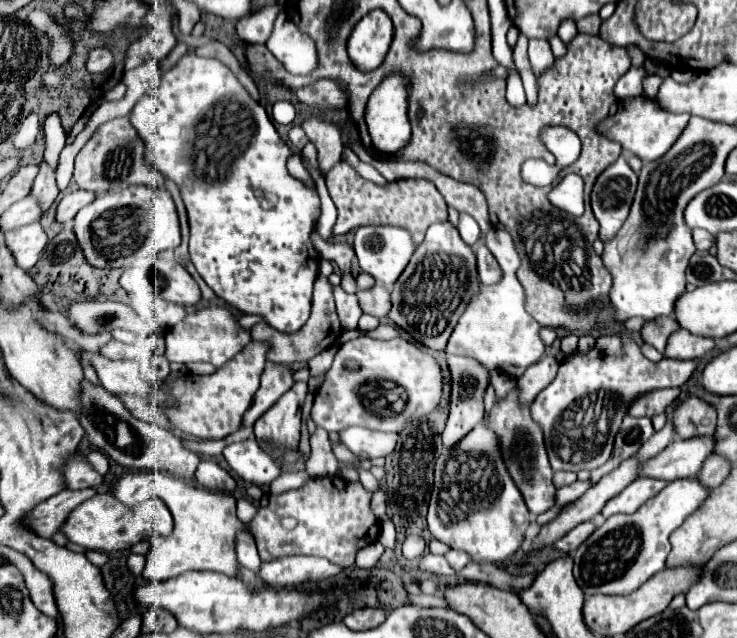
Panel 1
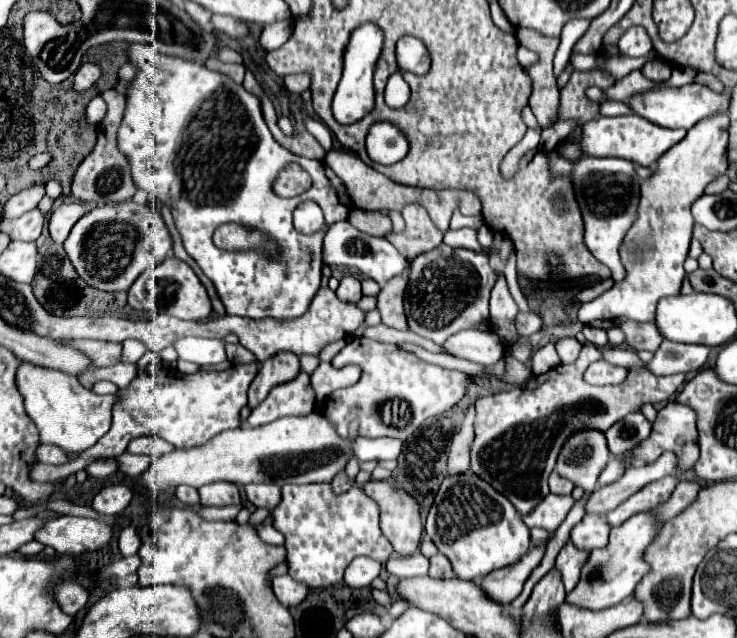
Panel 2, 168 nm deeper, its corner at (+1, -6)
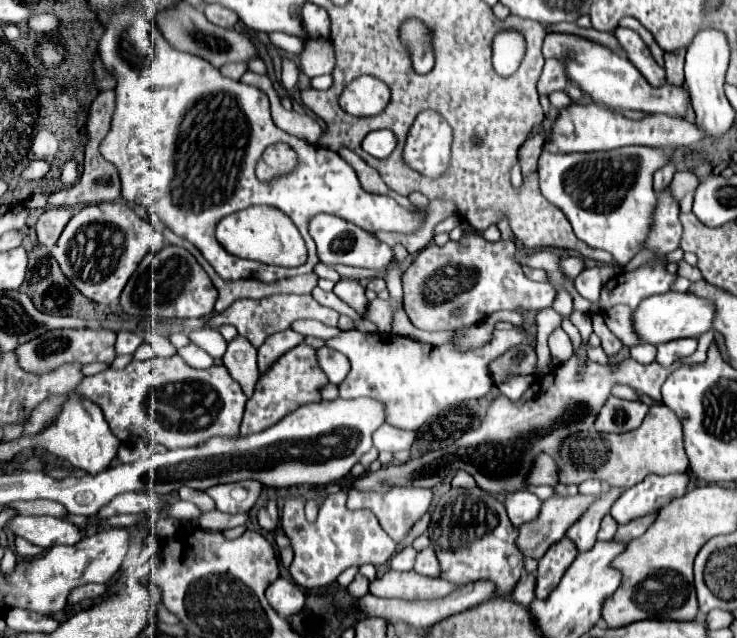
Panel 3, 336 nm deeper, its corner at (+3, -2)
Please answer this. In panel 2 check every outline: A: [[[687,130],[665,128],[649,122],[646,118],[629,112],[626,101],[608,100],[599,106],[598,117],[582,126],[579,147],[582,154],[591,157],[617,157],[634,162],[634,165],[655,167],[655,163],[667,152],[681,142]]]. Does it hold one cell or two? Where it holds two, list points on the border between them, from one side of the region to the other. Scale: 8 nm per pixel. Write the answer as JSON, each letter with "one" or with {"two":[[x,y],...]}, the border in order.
{"A":{"two":[[629,112],[627,115],[598,116]]}}

